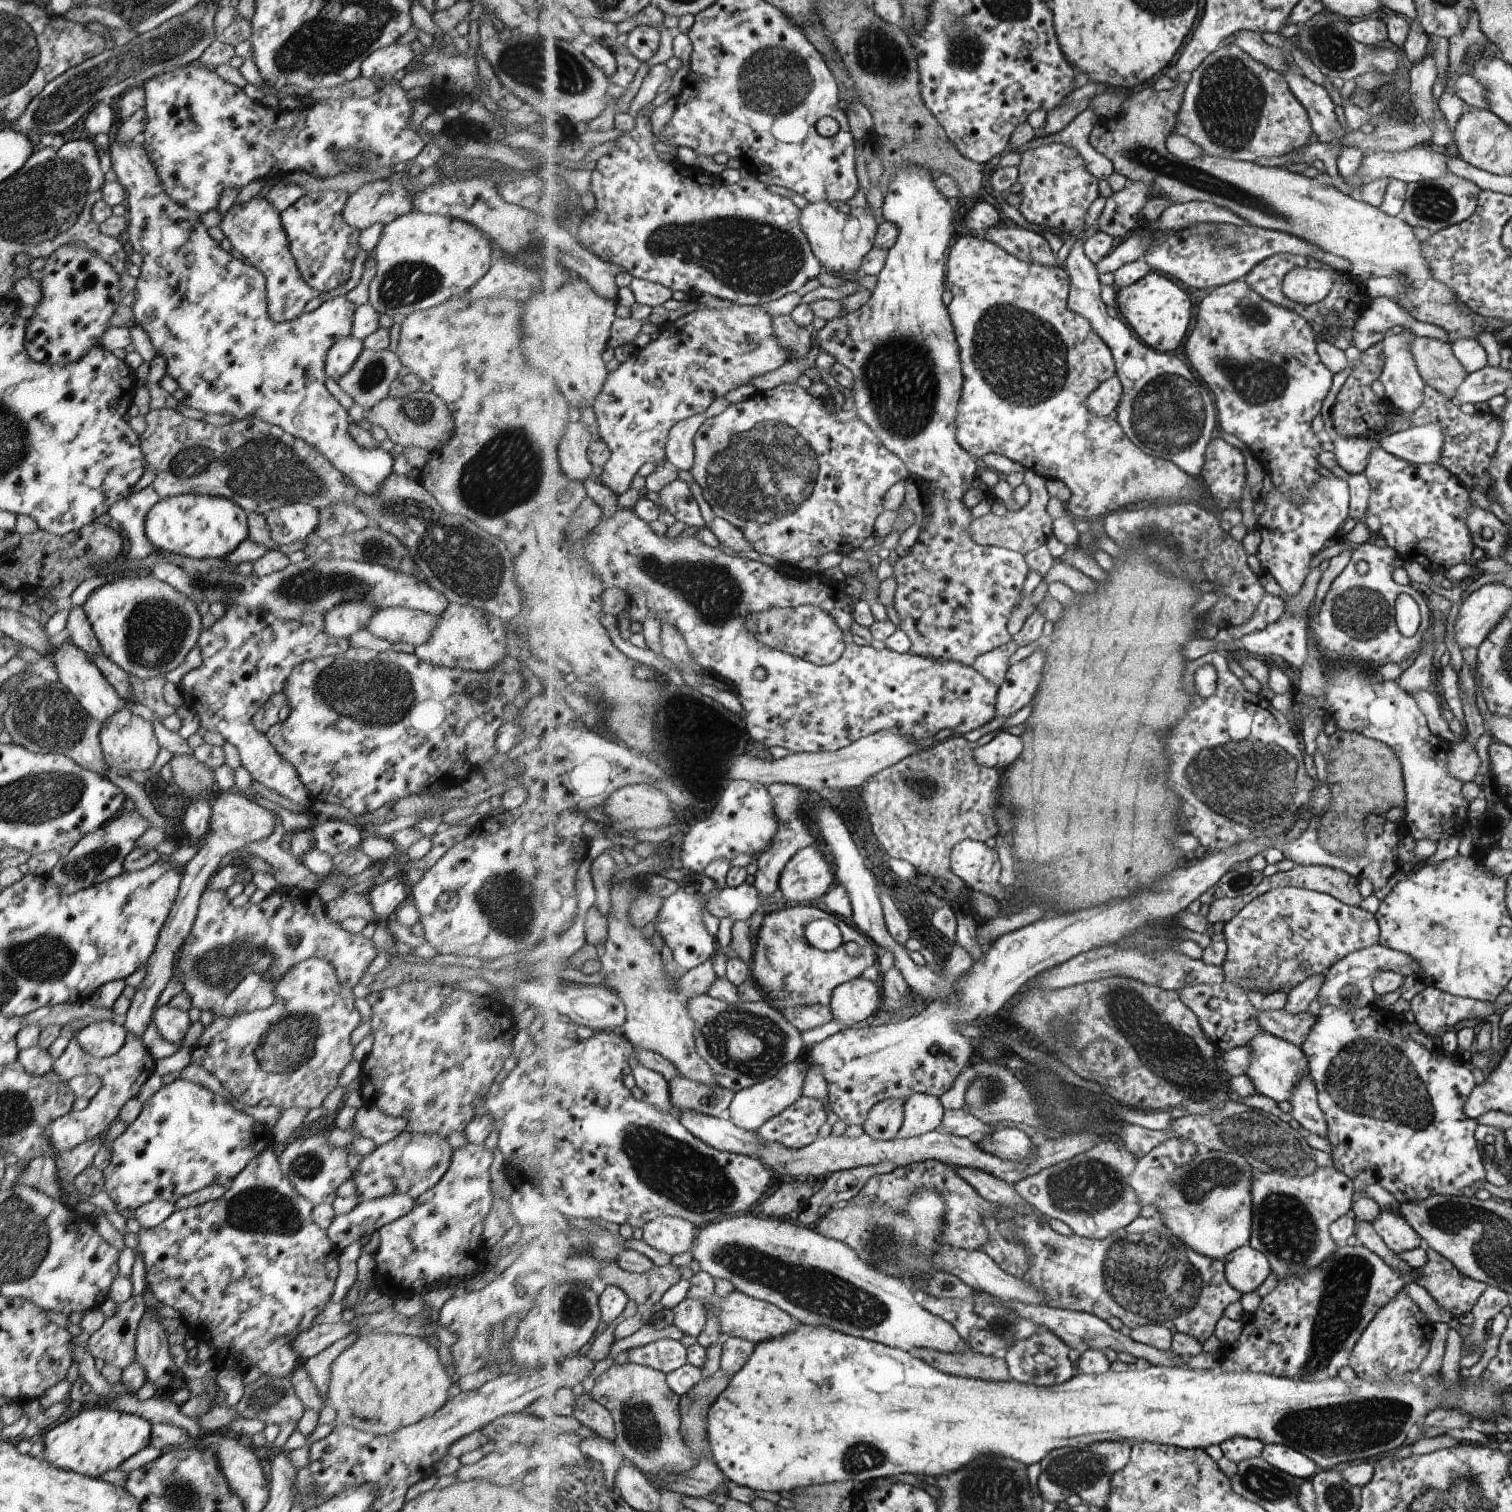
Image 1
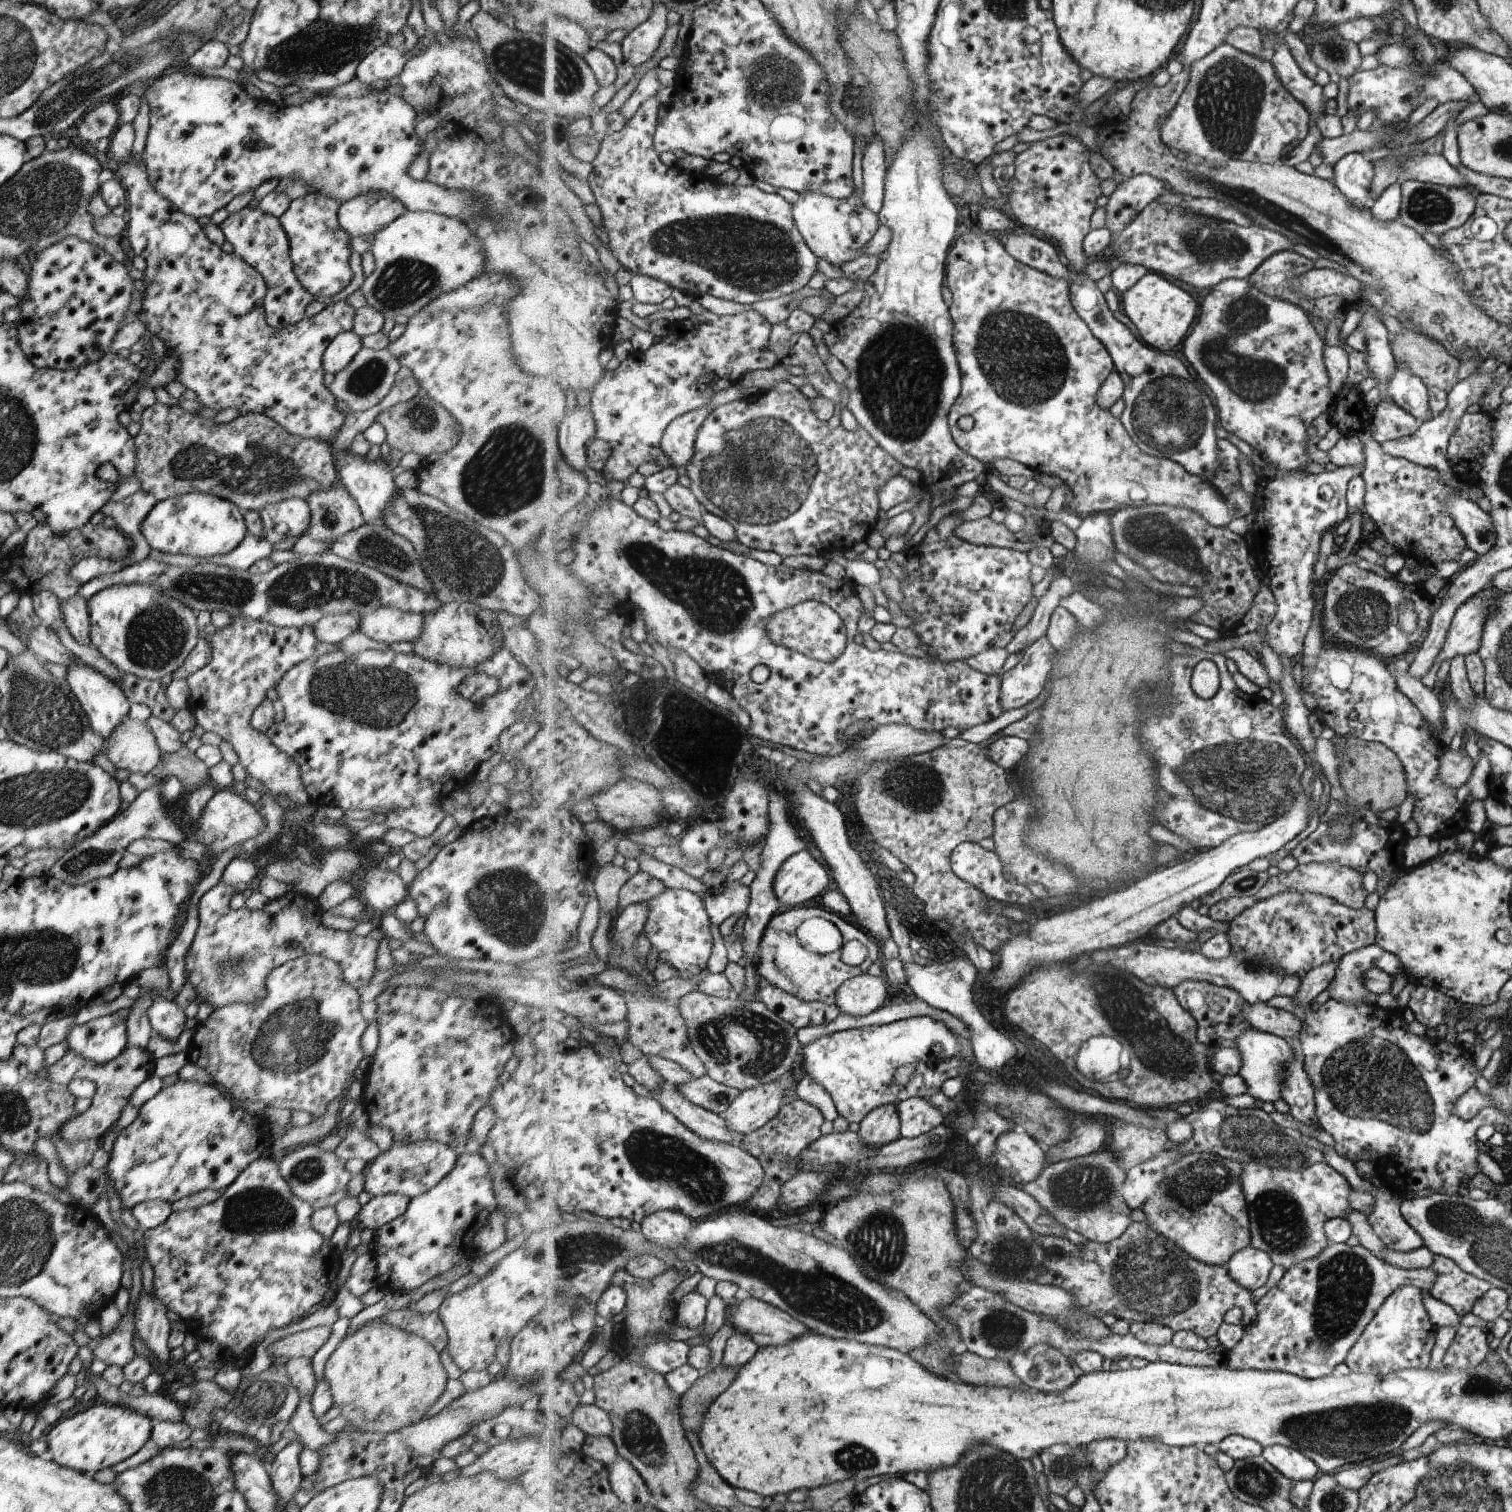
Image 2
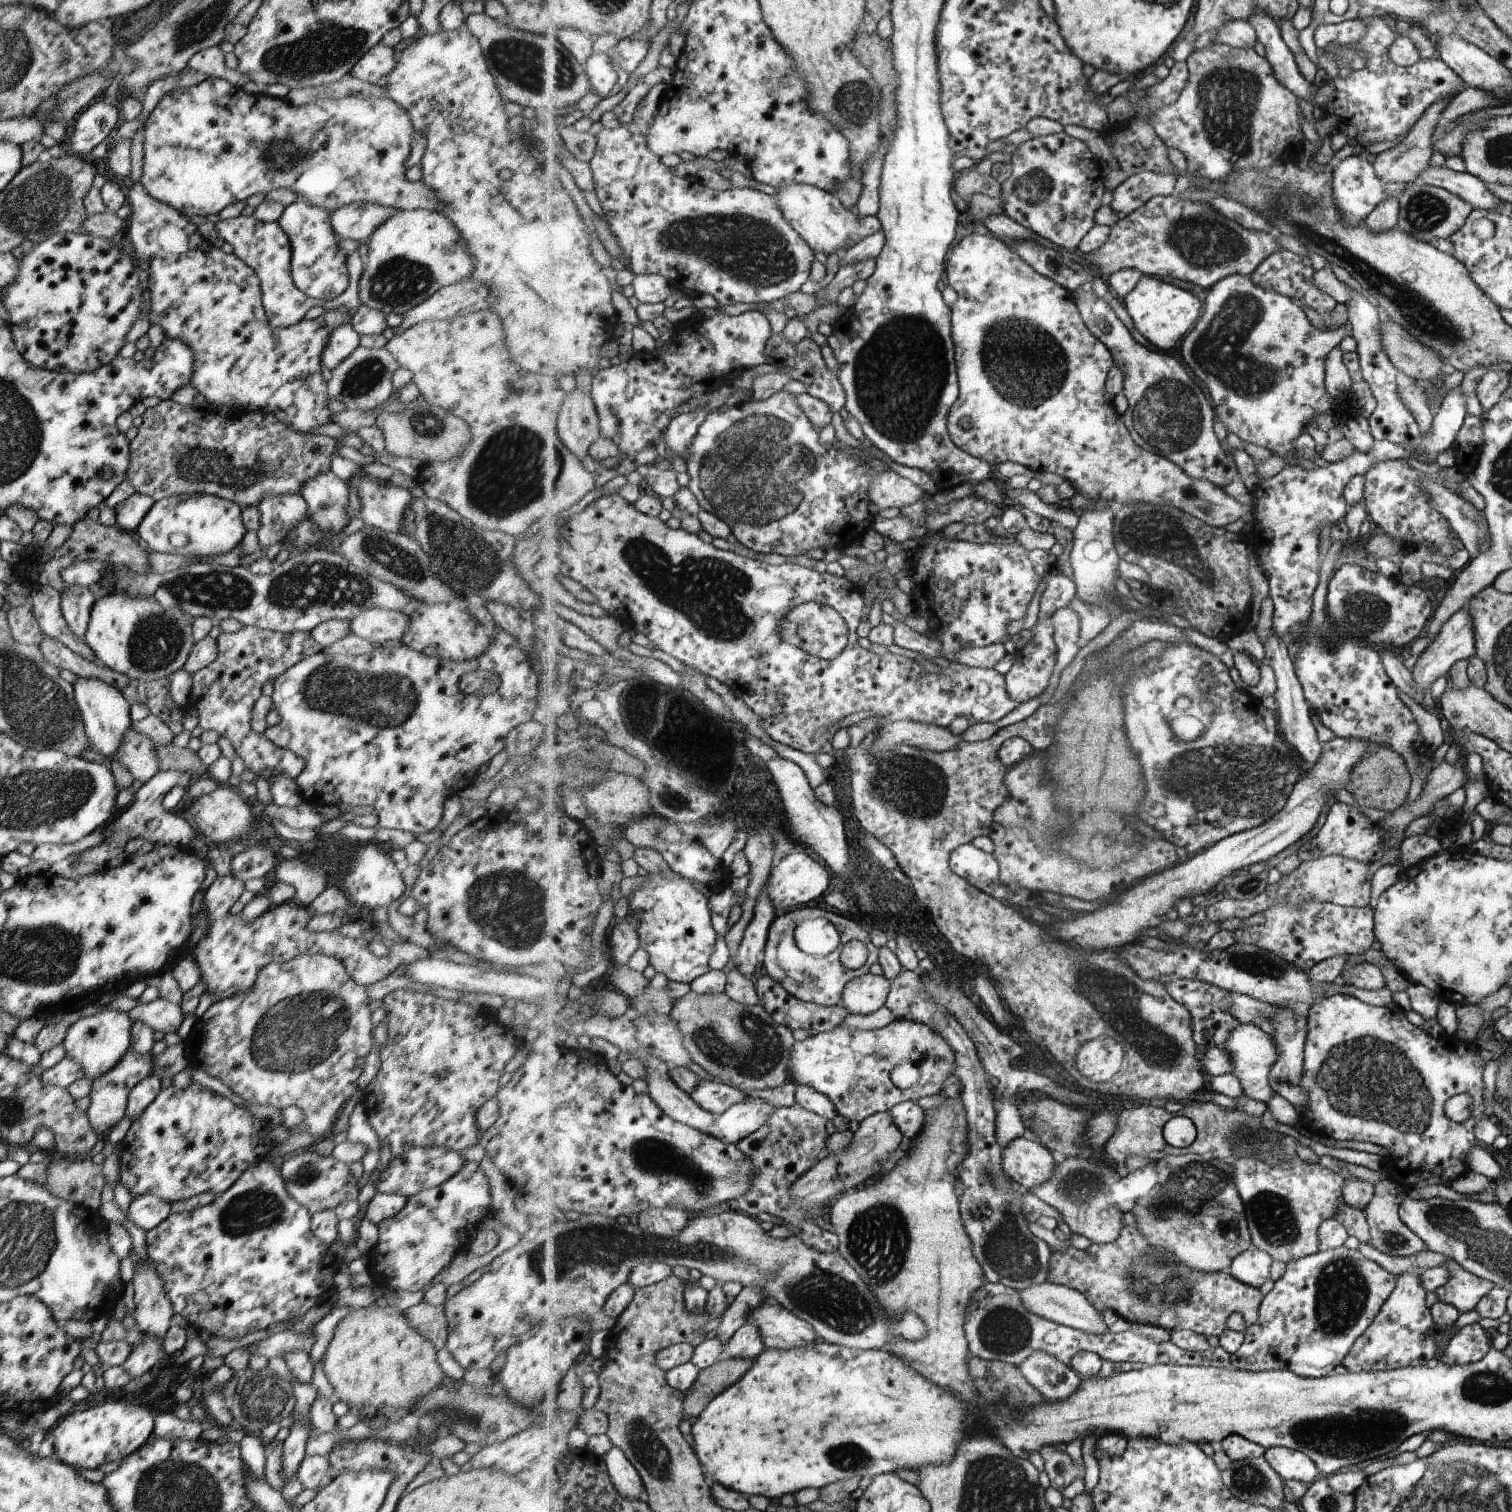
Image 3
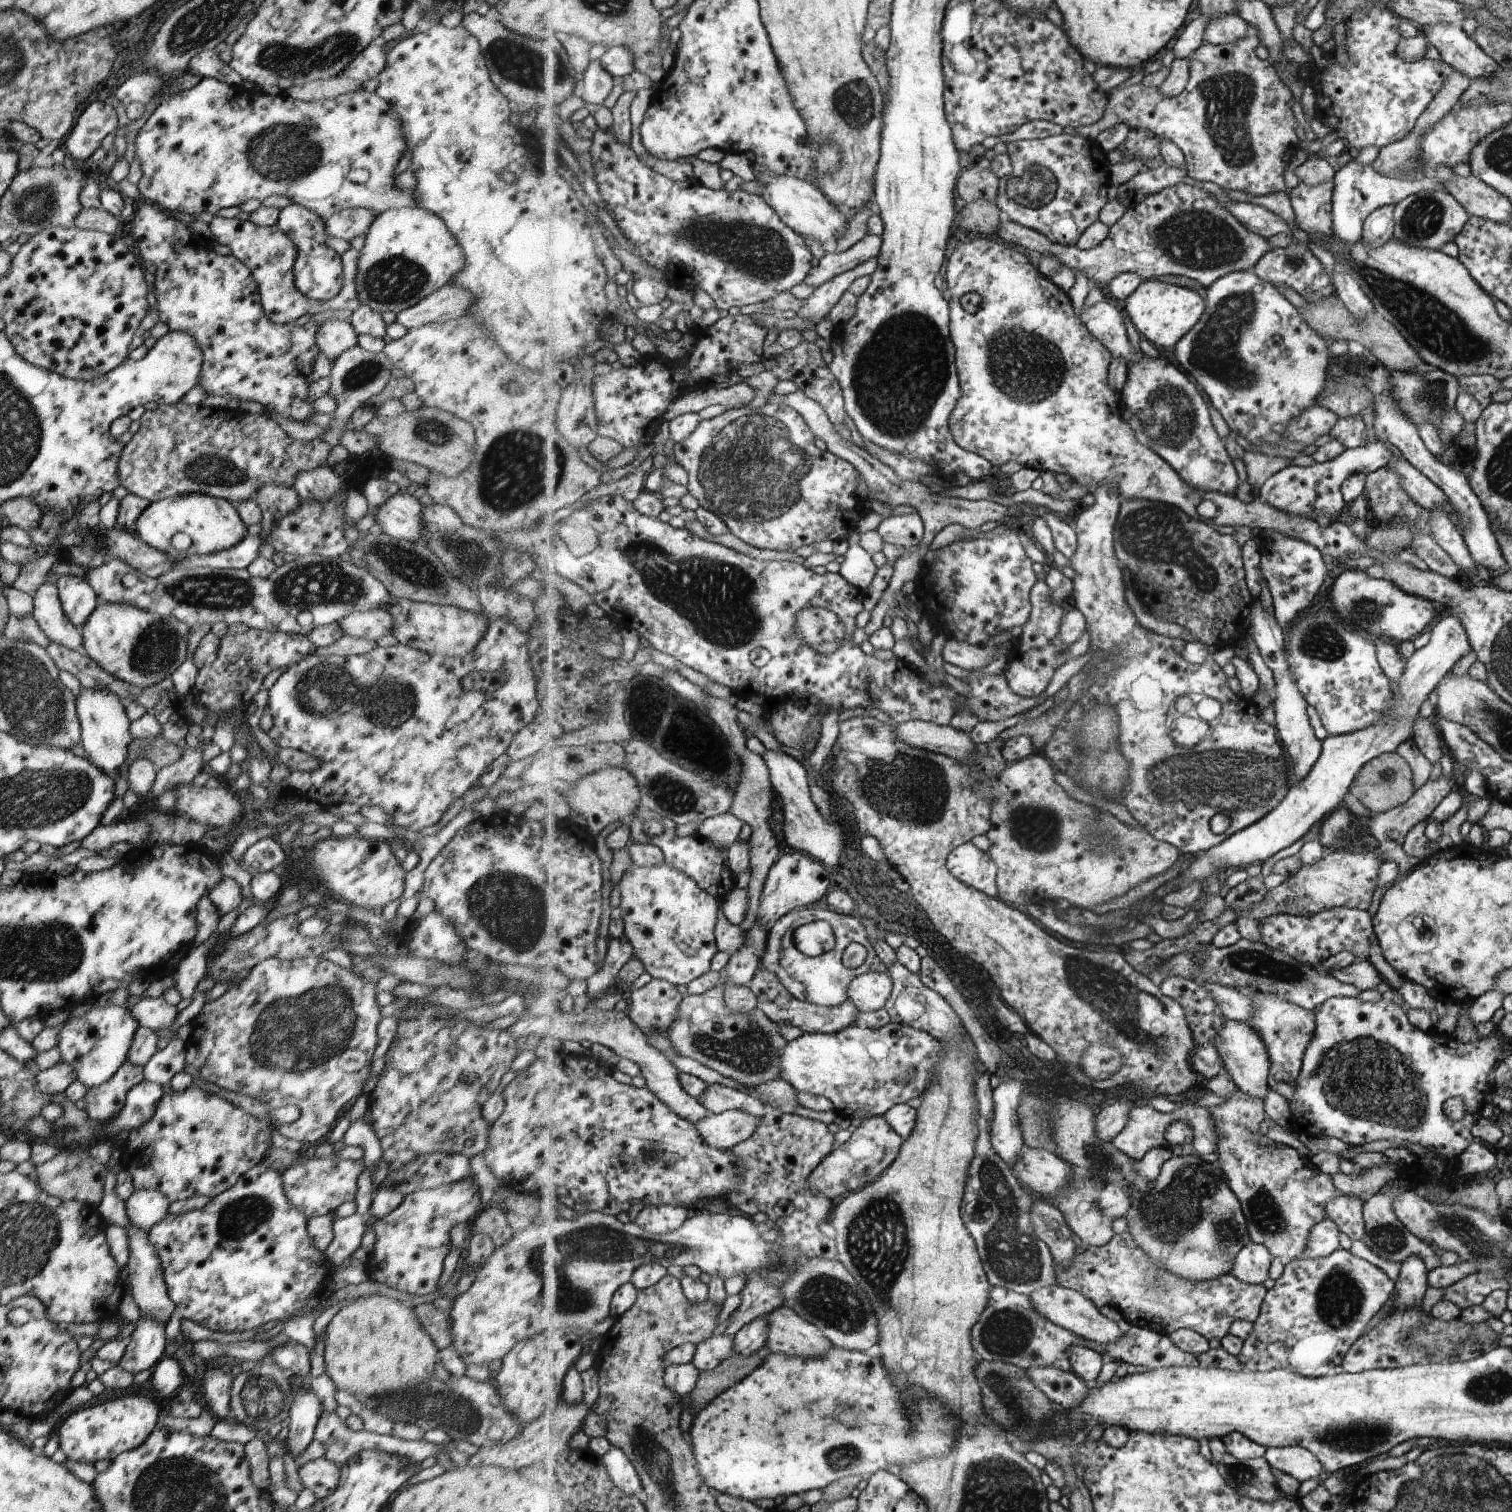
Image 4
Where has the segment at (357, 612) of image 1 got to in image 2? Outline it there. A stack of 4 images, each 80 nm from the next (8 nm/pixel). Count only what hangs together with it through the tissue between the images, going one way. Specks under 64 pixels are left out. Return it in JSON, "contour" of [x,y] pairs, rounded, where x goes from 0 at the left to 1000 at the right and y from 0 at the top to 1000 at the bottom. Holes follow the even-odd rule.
{"contour":[[[236,405],[215,407],[207,413],[211,425],[224,426],[229,421],[237,417],[238,407]]]}

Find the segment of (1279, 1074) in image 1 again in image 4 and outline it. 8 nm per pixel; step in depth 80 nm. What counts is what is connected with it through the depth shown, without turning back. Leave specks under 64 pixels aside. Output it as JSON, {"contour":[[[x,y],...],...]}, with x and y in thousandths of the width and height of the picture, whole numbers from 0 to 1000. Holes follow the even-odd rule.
{"contour":[[[813,674],[806,684],[804,692],[810,701],[810,708],[815,712],[820,721],[836,728],[841,721],[839,718],[839,712],[841,706],[841,700],[833,683],[826,676]]]}

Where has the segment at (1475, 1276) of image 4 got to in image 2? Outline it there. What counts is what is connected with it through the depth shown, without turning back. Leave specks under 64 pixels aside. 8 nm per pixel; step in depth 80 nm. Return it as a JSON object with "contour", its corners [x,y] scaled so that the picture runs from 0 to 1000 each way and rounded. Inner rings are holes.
{"contour":[[[948,830],[945,838],[948,840],[950,847],[944,852],[944,856],[960,864],[965,872],[972,868],[974,862],[986,851],[953,830]]]}

